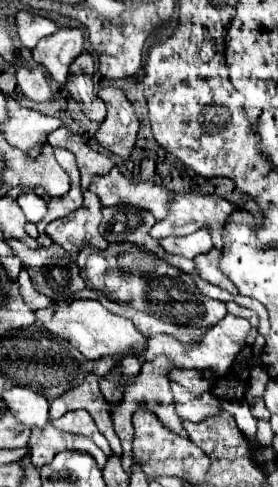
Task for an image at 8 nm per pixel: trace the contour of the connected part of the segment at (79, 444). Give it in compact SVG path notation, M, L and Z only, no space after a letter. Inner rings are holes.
M48 424L48 428L32 430L32 436L28 440L28 450L30 450L30 462L34 466L42 466L44 462L48 464L48 460L52 460L52 456L62 450L86 452L98 462L100 468L106 464L106 454L90 438L86 438L82 434L60 432L52 424Z

